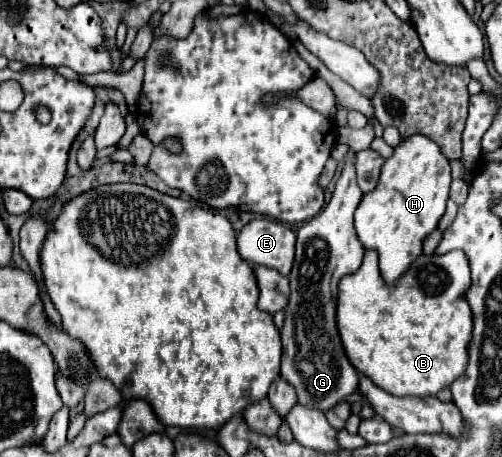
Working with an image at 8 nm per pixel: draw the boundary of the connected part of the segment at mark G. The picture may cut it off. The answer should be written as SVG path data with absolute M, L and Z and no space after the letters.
M354 155L344 159L342 175L336 181L330 203L298 229L296 259L290 271L290 303L286 307L282 335L282 377L296 389L298 403L328 411L346 395L358 389L358 371L346 359L336 329L336 291L344 275L352 275L362 265L364 249L356 239L354 211L362 199L356 183Z

